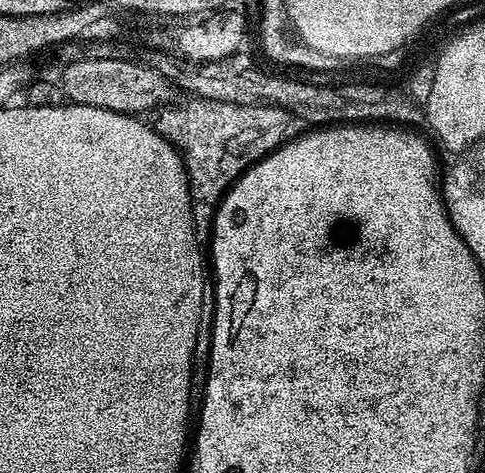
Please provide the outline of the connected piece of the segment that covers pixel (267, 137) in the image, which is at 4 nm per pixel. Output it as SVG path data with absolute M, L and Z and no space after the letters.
M197 96L190 101L193 102L184 102L181 106L165 105L155 115L154 126L162 137L179 147L184 162L192 162L188 193L193 203L200 205L201 202L212 208L249 166L265 158L285 141L290 114L276 106L211 102Z

